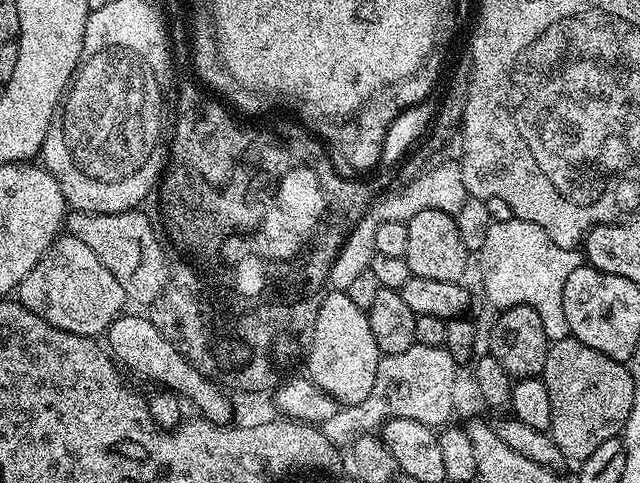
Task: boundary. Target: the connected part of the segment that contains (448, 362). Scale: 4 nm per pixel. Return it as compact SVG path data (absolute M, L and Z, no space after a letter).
M415 343L403 353L381 356L377 363L375 384L364 401L355 407L340 407L335 416L320 429L338 449L353 446L362 435L379 430L388 420L405 417L432 428L447 424L453 407L464 415L481 408L478 387L466 378L456 376L458 361L445 346Z

